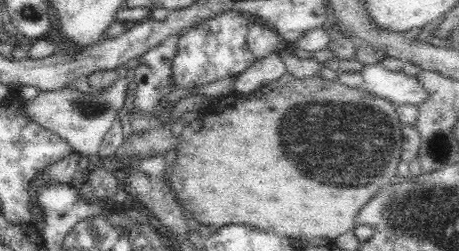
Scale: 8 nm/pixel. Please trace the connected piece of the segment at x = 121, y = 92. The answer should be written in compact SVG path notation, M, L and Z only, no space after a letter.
M121 73L115 83L106 88L92 89L91 93L83 93L75 84L61 89L42 91L33 99L25 100L23 108L26 117L31 117L32 121L63 137L77 154L94 159L106 133L123 112L129 83L130 76Z

